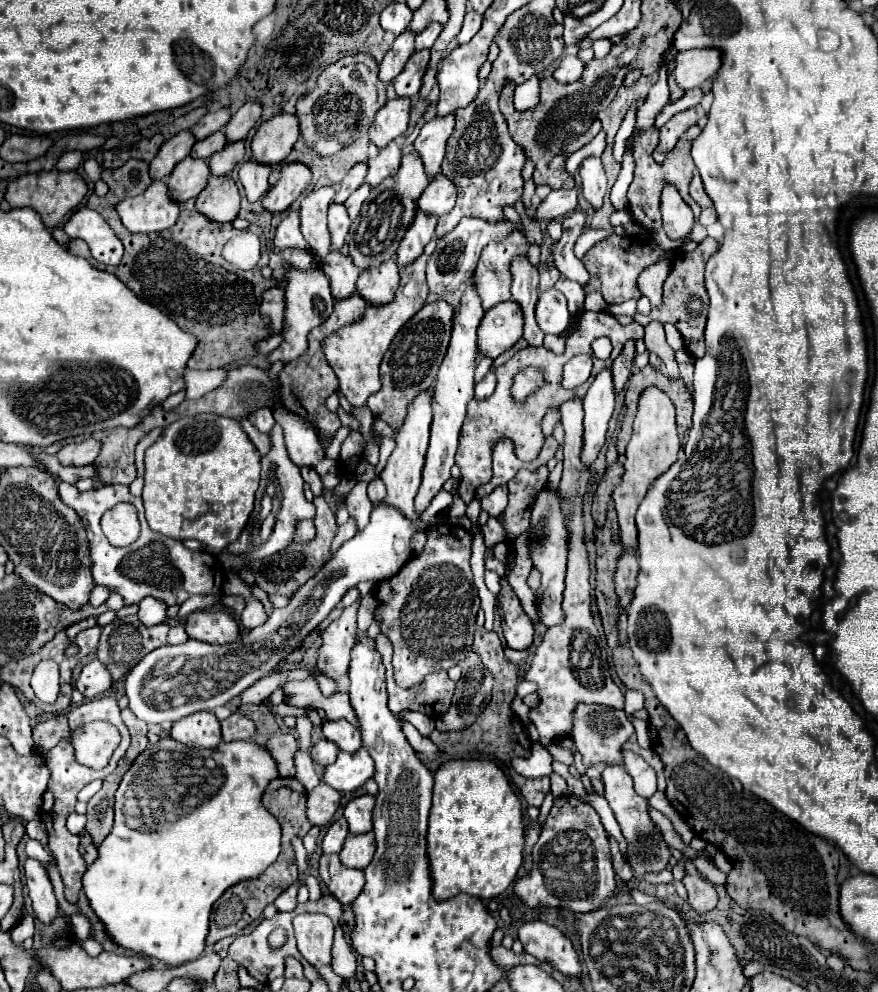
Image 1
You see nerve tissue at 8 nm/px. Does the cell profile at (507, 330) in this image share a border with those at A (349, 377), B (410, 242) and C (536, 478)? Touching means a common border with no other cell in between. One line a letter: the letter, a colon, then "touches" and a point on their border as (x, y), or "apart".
A: apart
B: apart
C: apart

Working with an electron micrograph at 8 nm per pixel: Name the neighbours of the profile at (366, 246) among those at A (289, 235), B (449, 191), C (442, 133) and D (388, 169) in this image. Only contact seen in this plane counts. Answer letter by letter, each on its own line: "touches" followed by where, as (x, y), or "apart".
A: apart
B: touches (420, 194)
C: touches (422, 163)
D: touches (390, 176)

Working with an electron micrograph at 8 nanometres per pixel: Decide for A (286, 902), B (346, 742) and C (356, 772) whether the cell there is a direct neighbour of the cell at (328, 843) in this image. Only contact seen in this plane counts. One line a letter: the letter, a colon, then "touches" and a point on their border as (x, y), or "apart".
A: apart
B: apart
C: apart

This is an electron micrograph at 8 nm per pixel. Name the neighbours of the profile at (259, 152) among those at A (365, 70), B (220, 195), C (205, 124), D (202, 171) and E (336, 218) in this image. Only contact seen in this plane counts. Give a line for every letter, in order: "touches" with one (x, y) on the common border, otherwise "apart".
A: touches (298, 125)
B: apart
C: apart
D: apart
E: apart

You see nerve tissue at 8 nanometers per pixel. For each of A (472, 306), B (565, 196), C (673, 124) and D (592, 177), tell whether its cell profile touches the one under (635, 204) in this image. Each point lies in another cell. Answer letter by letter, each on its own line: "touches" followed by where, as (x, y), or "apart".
A: apart
B: apart
C: touches (670, 149)
D: apart

